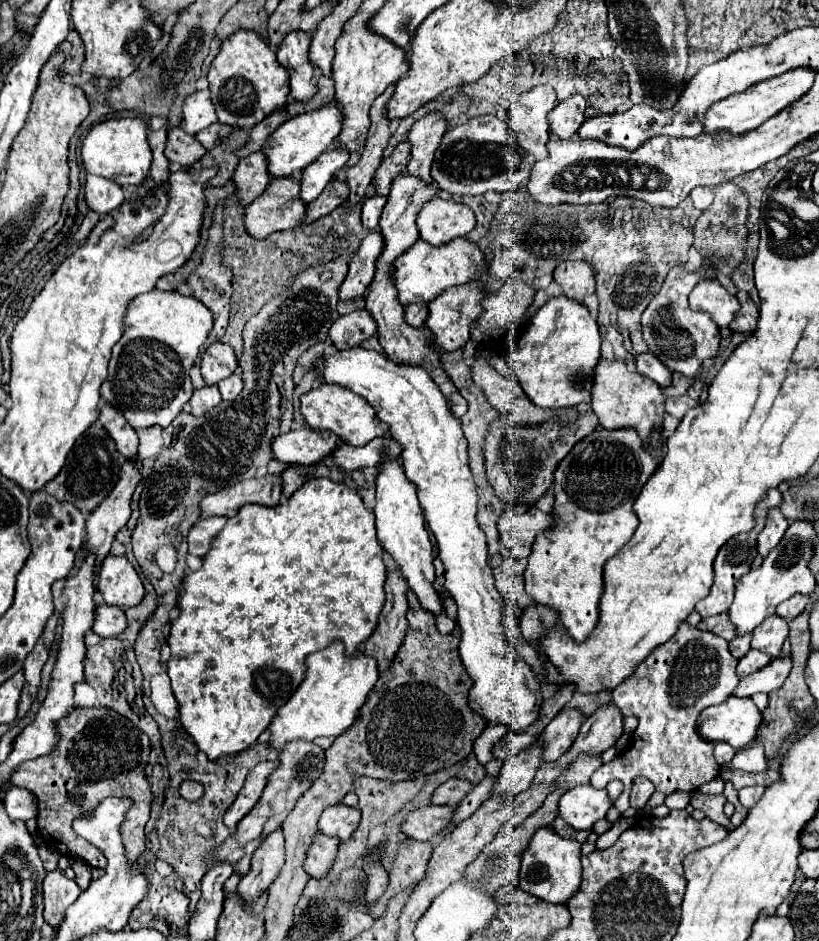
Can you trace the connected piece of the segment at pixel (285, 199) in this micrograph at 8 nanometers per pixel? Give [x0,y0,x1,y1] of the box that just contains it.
[245,178,307,240]

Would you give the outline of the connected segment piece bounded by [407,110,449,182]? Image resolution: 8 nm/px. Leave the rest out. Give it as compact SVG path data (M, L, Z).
M433 110L415 122L415 126L409 130L409 140L413 144L411 160L407 166L409 174L431 182L429 170L433 164L433 154L439 148L441 138L447 132L447 126L449 126L449 120L439 110Z

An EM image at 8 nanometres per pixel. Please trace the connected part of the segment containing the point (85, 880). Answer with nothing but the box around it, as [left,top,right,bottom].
[69,858,91,888]

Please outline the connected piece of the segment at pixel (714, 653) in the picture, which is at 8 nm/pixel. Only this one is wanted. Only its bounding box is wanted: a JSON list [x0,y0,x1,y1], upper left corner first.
[591,622,739,812]

